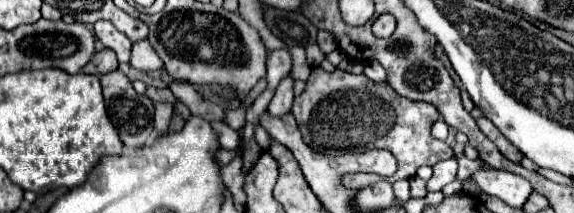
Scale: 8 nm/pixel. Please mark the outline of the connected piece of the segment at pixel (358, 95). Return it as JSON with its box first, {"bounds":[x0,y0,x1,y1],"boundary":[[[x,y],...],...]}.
{"bounds":[293,67,449,183],"boundary":[[[315,67],[307,79],[305,91],[293,101],[293,115],[303,141],[317,153],[341,155],[345,151],[365,151],[369,147],[389,149],[399,163],[399,169],[389,177],[389,183],[415,177],[415,171],[421,165],[433,167],[435,163],[449,159],[449,145],[437,141],[429,129],[439,119],[437,109],[421,101],[407,101],[387,83],[375,83],[365,75],[353,75],[339,69],[325,73],[321,67]]]}

